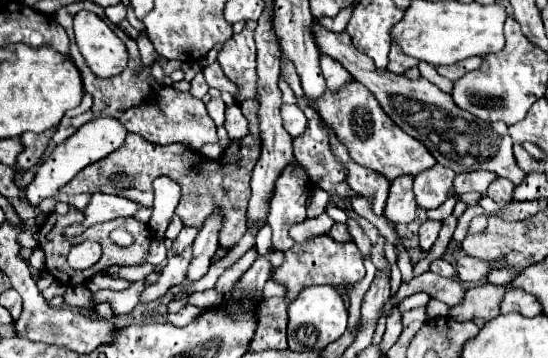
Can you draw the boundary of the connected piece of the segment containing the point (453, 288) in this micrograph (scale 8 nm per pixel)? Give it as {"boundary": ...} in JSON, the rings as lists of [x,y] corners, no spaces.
{"boundary":[[[426,271],[418,277],[414,277],[410,283],[402,283],[400,289],[398,289],[398,297],[396,299],[390,299],[384,307],[384,313],[394,305],[394,303],[400,303],[400,299],[408,297],[408,295],[414,295],[414,293],[428,293],[432,299],[440,299],[444,301],[448,307],[454,307],[462,301],[464,297],[464,291],[466,287],[456,281],[456,279],[444,279],[440,275],[434,275],[432,271]]]}

